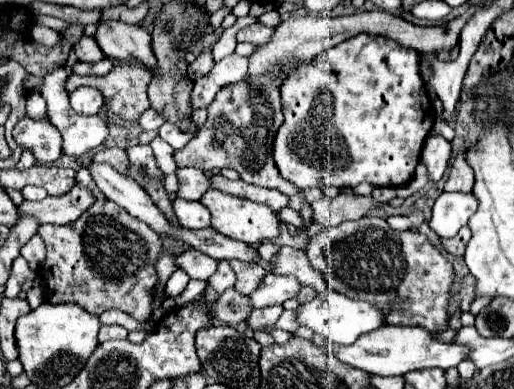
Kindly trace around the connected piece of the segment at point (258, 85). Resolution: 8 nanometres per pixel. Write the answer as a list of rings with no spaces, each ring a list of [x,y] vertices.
[[[279,73],[277,77],[259,77],[253,79],[251,83],[239,81],[235,85],[223,87],[213,103],[207,107],[207,123],[197,131],[197,135],[193,137],[193,141],[189,141],[181,151],[175,151],[175,163],[177,167],[197,167],[201,171],[211,171],[215,167],[223,169],[223,167],[231,167],[235,171],[239,171],[241,179],[247,183],[253,183],[257,187],[267,187],[267,189],[277,189],[285,195],[291,197],[289,207],[297,209],[303,217],[303,223],[311,221],[311,207],[309,203],[303,201],[303,197],[299,195],[299,189],[293,187],[293,183],[289,183],[287,179],[281,179],[275,163],[273,163],[273,155],[271,155],[271,147],[273,147],[273,135],[277,133],[277,127],[281,127],[283,123],[283,113],[281,113],[281,101],[279,101],[279,85],[285,79],[283,73]]]

